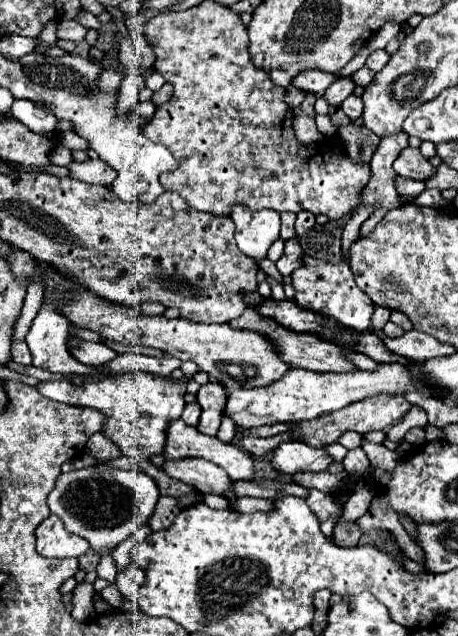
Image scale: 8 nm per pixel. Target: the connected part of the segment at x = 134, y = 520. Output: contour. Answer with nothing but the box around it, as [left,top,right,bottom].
[47,465,159,609]

